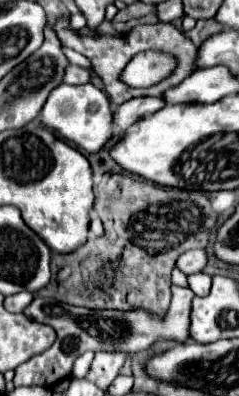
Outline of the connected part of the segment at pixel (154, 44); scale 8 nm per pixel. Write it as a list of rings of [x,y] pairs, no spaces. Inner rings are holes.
[[[60,19],[56,25],[54,25],[54,31],[58,33],[58,37],[62,39],[62,43],[66,43],[68,47],[72,47],[74,51],[82,53],[84,57],[90,59],[92,63],[92,71],[102,79],[104,83],[104,91],[106,95],[110,97],[110,103],[112,105],[120,105],[124,101],[130,101],[134,97],[146,97],[146,95],[154,95],[158,97],[162,91],[178,85],[184,75],[190,75],[190,71],[194,71],[194,67],[190,67],[190,63],[194,61],[194,43],[190,39],[186,39],[174,25],[170,23],[154,23],[154,25],[138,25],[134,27],[130,33],[122,35],[122,37],[104,37],[104,35],[94,35],[94,37],[82,37],[82,35],[76,35],[70,27],[68,27],[68,19]],[[142,51],[160,51],[160,53],[168,53],[176,59],[176,67],[172,69],[172,73],[162,79],[160,83],[156,83],[154,87],[148,87],[148,89],[134,89],[134,87],[128,87],[126,83],[120,81],[120,75],[124,71],[124,67],[128,65],[128,61],[142,53]]]

